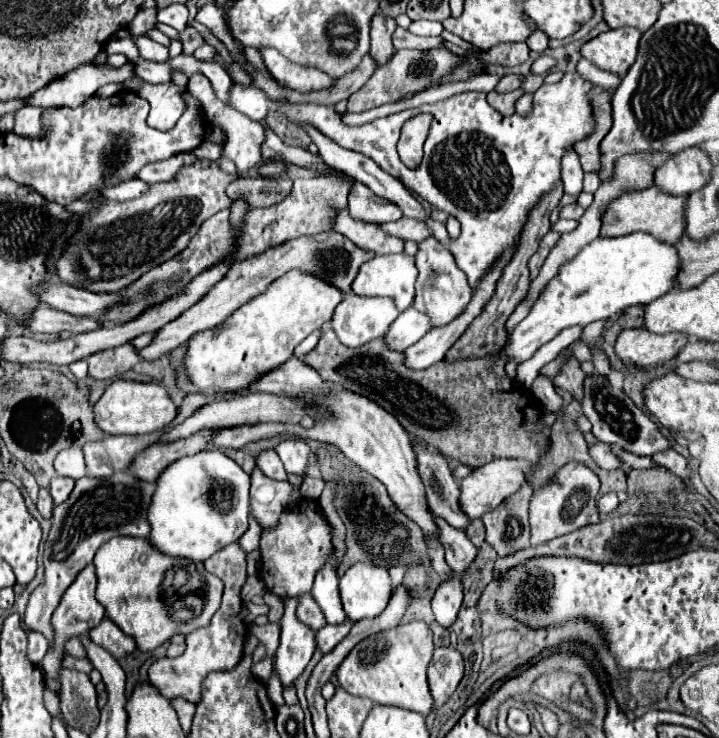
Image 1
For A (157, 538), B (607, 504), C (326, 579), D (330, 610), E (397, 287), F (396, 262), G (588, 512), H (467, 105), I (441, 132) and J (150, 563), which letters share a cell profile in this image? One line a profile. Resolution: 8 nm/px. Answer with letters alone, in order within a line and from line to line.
A
B
C D
E F
G
H I
J

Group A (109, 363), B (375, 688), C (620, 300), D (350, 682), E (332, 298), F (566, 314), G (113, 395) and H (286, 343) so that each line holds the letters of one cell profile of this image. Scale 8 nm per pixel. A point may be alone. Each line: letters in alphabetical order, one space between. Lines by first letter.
A
B D
C F
E H
G

